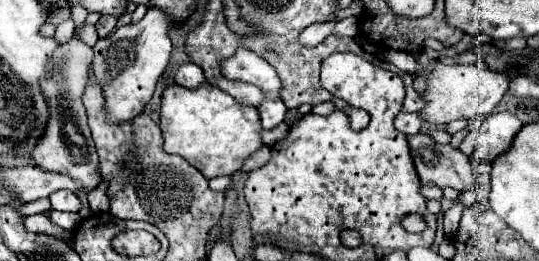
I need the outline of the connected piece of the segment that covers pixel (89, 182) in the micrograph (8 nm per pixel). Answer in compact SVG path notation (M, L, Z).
M73 38L71 42L61 46L59 56L63 58L63 62L59 62L59 70L55 70L55 78L51 78L49 82L43 82L43 94L51 106L51 126L47 126L47 134L43 136L43 142L39 142L39 146L35 146L33 160L39 168L43 168L47 172L67 174L79 182L79 186L81 186L79 194L77 194L81 200L79 216L87 218L93 214L87 196L101 182L97 152L95 152L95 144L91 138L91 130L87 126L85 106L81 102L83 86L87 84L87 70L93 60L93 48L89 48L81 40Z

